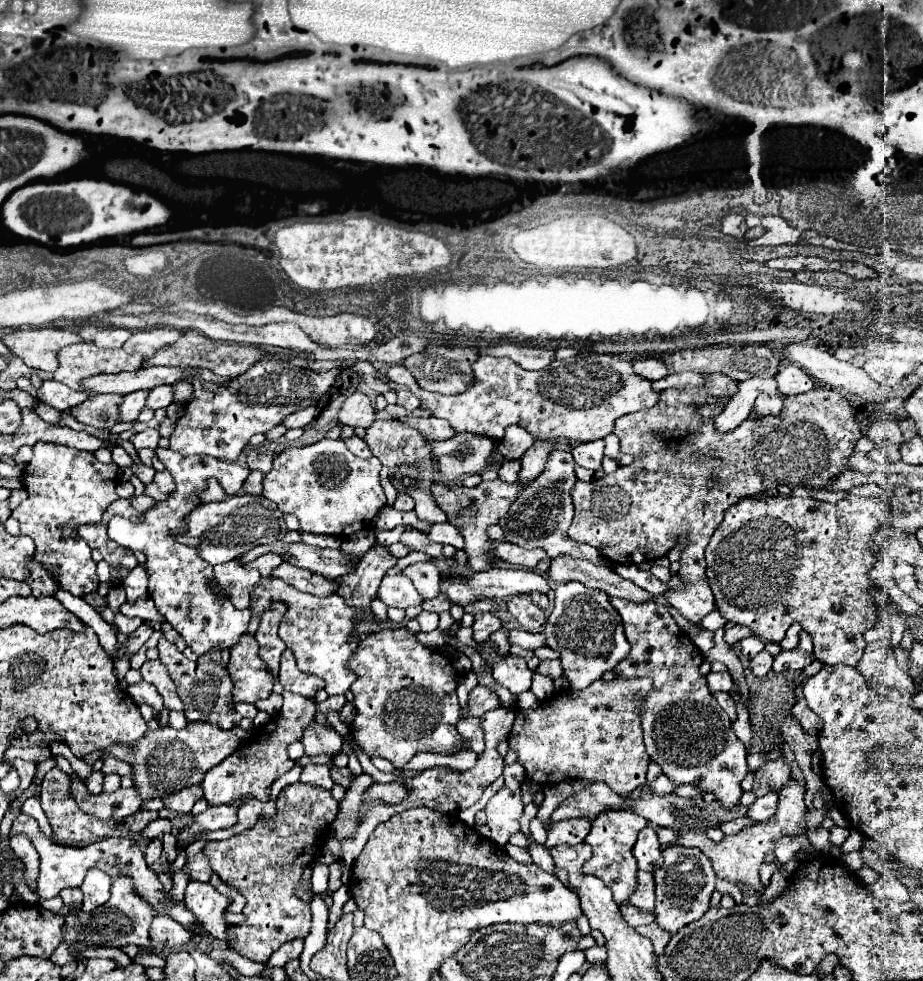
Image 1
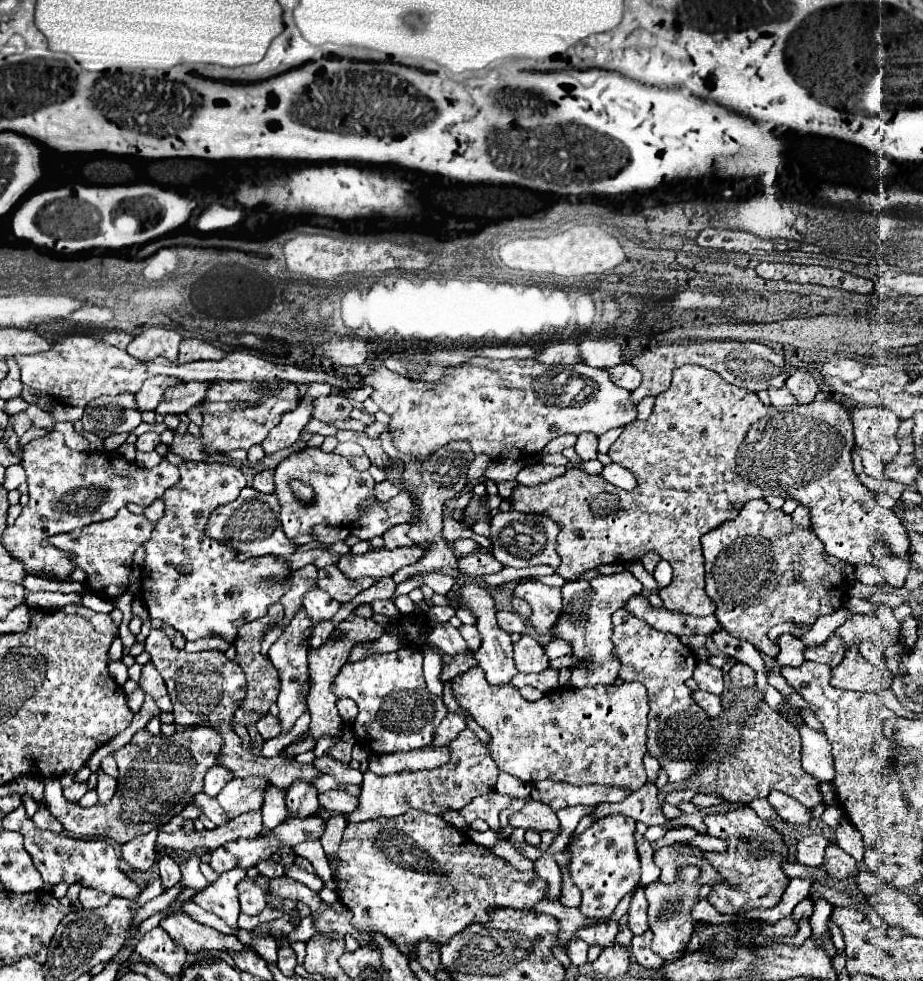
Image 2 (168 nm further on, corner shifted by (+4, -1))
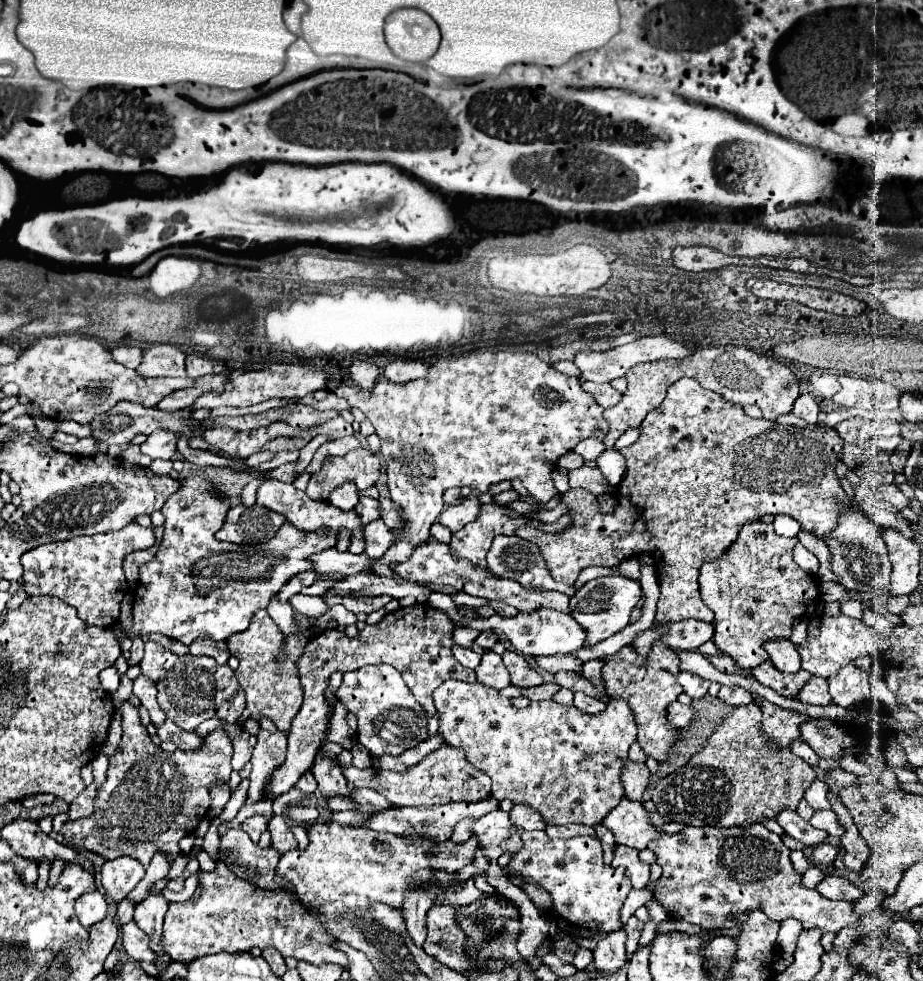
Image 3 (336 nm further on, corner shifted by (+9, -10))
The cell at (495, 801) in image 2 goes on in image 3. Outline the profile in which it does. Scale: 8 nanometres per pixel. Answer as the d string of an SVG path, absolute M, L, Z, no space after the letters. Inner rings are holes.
M465 819L465 821L461 821L461 823L455 827L451 841L453 841L453 843L465 843L465 841L469 839L469 835L471 835L471 823L473 823L473 821L475 821L475 819Z

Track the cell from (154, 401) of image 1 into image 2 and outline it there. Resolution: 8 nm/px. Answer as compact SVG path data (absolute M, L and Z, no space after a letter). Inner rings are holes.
M188 382L170 386L164 392L164 398L158 402L156 414L184 414L190 406L202 402L206 388L208 388L206 382Z

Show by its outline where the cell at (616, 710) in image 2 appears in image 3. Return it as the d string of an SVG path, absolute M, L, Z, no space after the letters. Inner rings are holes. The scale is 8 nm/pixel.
M451 679L443 685L439 685L433 691L433 701L435 701L435 709L439 713L439 735L443 737L443 741L451 747L463 749L467 761L479 769L481 773L491 777L491 795L499 801L503 799L511 799L515 805L527 805L531 809L535 809L537 813L541 813L543 821L549 825L567 825L567 823L583 823L589 827L597 827L603 823L605 815L621 801L623 797L623 781L621 781L621 767L627 761L627 751L631 747L631 743L637 739L637 731L635 731L635 719L631 715L631 709L627 709L627 703L623 701L609 701L607 709L601 715L583 715L577 707L563 707L555 701L539 701L539 703L531 703L527 709L515 709L511 705L509 699L503 699L497 691L491 691L489 687L483 687L481 683L459 683L457 679Z

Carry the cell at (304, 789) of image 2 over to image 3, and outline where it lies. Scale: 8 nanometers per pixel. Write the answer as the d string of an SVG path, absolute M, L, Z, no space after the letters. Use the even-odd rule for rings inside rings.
M277 815L271 819L269 833L271 833L271 847L277 849L281 855L285 855L287 851L297 847L297 841L295 841L295 837L293 837L283 815Z

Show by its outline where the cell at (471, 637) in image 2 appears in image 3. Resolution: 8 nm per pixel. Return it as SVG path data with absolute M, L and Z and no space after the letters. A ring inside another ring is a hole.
M455 645L455 647L453 647L453 655L455 655L455 659L457 659L463 667L467 667L467 669L475 669L475 667L481 663L481 655L475 653L473 649L463 649L463 647Z

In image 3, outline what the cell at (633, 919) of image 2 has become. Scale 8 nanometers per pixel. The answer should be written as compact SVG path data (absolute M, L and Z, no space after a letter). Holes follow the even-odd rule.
M631 917L631 919L629 919L629 923L625 925L625 931L627 931L627 943L625 943L627 957L631 957L631 953L633 953L635 949L639 949L641 927L643 927L643 923L641 923L641 921L637 921L635 917Z

